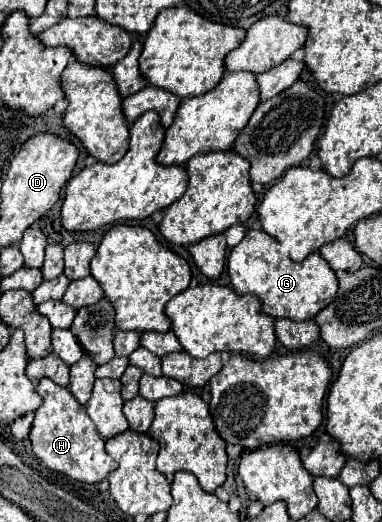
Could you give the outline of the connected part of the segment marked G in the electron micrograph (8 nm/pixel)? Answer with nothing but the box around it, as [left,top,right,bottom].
[227,230,337,320]

